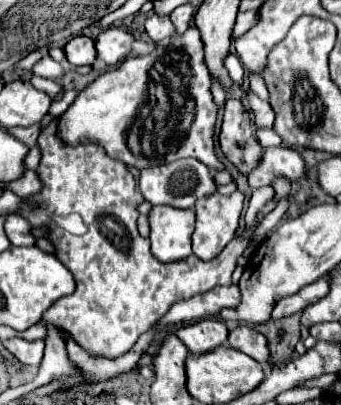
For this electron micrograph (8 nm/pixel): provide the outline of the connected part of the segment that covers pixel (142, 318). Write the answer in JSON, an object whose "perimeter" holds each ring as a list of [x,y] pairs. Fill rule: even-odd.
{"perimeter":[[[56,121],[50,123],[38,137],[38,145],[42,149],[38,175],[44,183],[44,189],[38,195],[34,195],[32,201],[40,203],[40,207],[38,211],[24,207],[20,215],[26,217],[30,223],[34,223],[34,227],[48,225],[50,229],[48,237],[56,243],[56,257],[72,271],[76,279],[76,291],[68,297],[58,299],[46,311],[42,321],[52,323],[60,327],[64,333],[72,335],[80,343],[80,347],[90,351],[90,355],[114,359],[130,351],[136,339],[142,333],[146,333],[160,317],[166,315],[172,303],[200,295],[210,287],[216,287],[218,283],[230,285],[234,273],[234,261],[238,261],[238,257],[244,253],[252,231],[248,231],[246,237],[234,237],[228,243],[228,247],[212,261],[202,261],[196,255],[190,255],[174,263],[162,263],[154,259],[154,255],[150,253],[150,241],[142,239],[136,229],[136,219],[138,219],[136,207],[144,201],[144,197],[138,191],[138,183],[134,175],[128,171],[124,163],[110,159],[106,151],[98,145],[68,147],[60,143],[56,139],[56,125],[58,125]]]}

